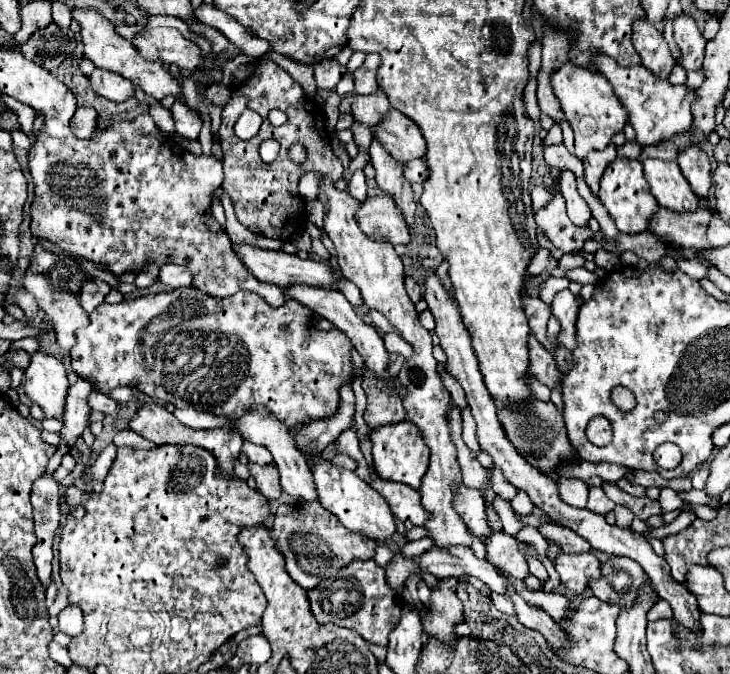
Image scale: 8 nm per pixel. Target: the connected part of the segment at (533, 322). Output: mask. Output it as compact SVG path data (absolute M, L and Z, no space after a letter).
M523 297L523 307L529 317L529 327L533 335L537 337L537 341L541 341L549 349L545 331L547 331L547 319L551 317L551 305L543 303L539 297Z

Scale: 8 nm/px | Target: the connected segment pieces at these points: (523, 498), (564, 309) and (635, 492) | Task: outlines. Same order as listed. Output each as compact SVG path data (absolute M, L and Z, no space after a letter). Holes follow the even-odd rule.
M518 490L517 495L511 501L511 506L515 510L521 510L521 514L524 514L524 515L529 514L529 512L533 508L533 504L530 501L528 495L525 493L525 491L521 491L521 490ZM526 502L530 503L530 507L526 506L527 505L525 504ZM529 508L530 508L530 511L529 511Z
M559 293L553 299L553 315L561 321L561 335L559 341L563 343L563 347L567 347L569 351L577 349L577 311L579 311L579 303L571 303L571 293Z
M623 477L623 479L619 479L619 481L617 481L617 485L619 485L623 491L631 493L633 497L639 497L639 495L641 495L641 497L643 497L643 495L647 497L647 487L641 487L641 485L633 485L633 483L629 483L625 477Z

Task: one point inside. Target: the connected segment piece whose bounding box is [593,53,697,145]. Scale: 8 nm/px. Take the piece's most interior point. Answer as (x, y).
(657, 109)

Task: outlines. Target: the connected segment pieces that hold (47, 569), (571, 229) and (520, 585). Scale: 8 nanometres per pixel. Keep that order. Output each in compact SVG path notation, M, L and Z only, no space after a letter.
M43 475L33 483L31 503L33 503L33 521L35 521L35 535L37 535L37 545L33 547L35 567L43 587L49 587L51 571L53 571L51 567L53 537L61 521L59 485L51 475Z
M555 185L549 187L549 193L551 193L551 201L535 213L535 221L539 225L539 231L561 253L581 251L583 243L593 237L593 231L589 229L589 225L577 227L569 221L569 215L565 213L565 199Z
M513 579L513 585L525 597L525 601L529 601L535 607L541 607L555 621L561 621L561 619L569 617L569 601L567 601L567 597L563 597L559 593L547 593L543 589L541 591L529 591L523 581L515 581L515 579Z

